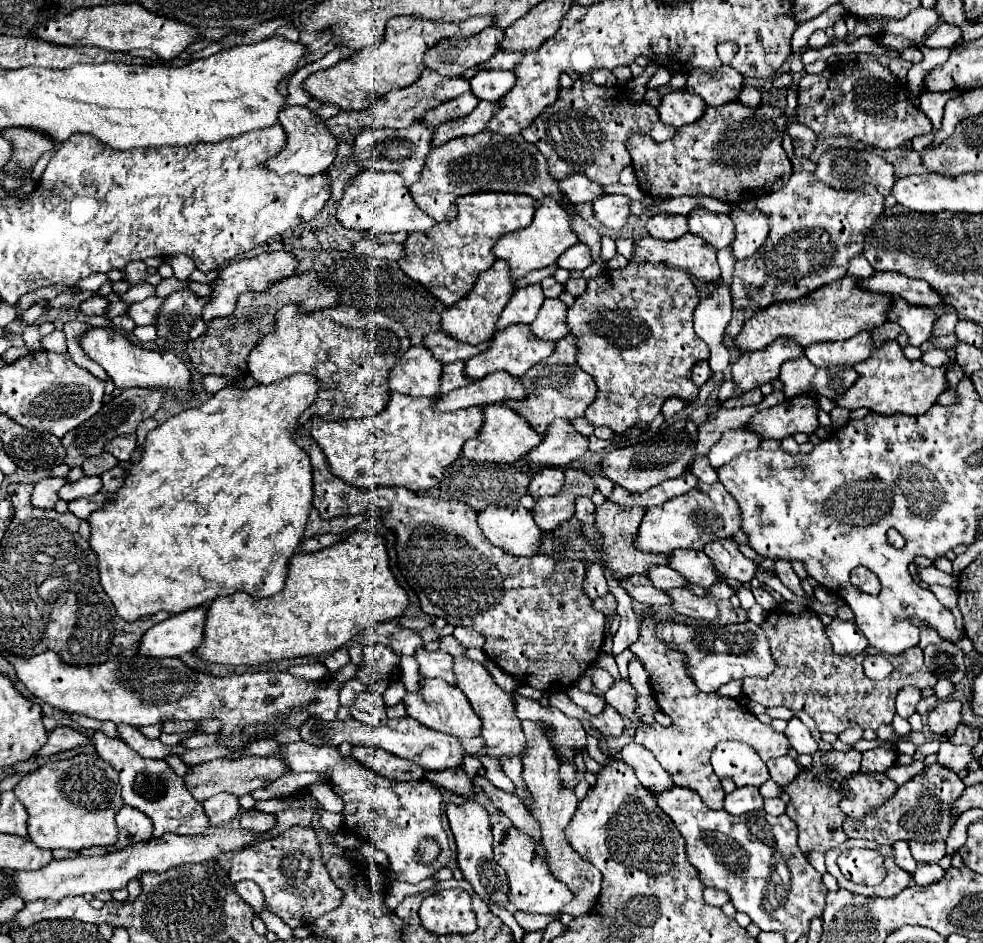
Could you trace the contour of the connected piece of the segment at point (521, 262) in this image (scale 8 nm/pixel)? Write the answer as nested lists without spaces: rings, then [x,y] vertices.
[[[546,198],[542,202],[542,206],[536,210],[530,226],[516,230],[512,234],[506,234],[496,242],[494,256],[496,256],[496,260],[504,260],[510,266],[512,280],[518,280],[532,270],[546,268],[546,266],[554,264],[576,242],[578,240],[570,230],[570,214],[558,202],[554,202],[554,198]]]

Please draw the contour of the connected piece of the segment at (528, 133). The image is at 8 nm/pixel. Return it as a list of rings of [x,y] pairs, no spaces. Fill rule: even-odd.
[[[576,80],[572,88],[560,90],[556,104],[548,106],[532,126],[522,130],[522,136],[544,154],[554,180],[584,174],[596,184],[616,184],[622,168],[630,164],[626,136],[632,132],[646,132],[656,142],[666,142],[676,130],[662,124],[656,108],[648,102],[632,104],[622,88]]]

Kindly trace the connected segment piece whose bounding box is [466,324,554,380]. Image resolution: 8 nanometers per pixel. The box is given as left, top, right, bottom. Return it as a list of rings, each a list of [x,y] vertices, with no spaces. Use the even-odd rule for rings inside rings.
[[[516,324],[512,328],[498,330],[496,336],[492,336],[492,340],[488,342],[488,352],[480,352],[478,356],[474,356],[466,362],[466,376],[470,380],[480,380],[480,376],[486,376],[496,370],[510,372],[512,376],[522,376],[528,368],[532,368],[534,364],[538,364],[540,360],[550,356],[552,350],[554,350],[554,342],[544,342],[544,340],[532,336],[528,324]]]

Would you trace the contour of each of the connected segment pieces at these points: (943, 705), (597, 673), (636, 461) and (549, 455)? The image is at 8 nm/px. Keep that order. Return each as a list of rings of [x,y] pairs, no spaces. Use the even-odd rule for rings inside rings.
[[[942,700],[930,714],[926,716],[926,724],[934,734],[946,734],[948,730],[956,730],[960,724],[962,704],[958,700]]]
[[[592,668],[592,682],[594,682],[594,686],[604,694],[604,692],[608,692],[608,688],[614,684],[614,678],[606,672],[606,670],[602,670],[602,668]]]
[[[678,420],[674,424],[666,424],[664,428],[660,428],[658,434],[654,434],[646,442],[610,450],[602,458],[600,470],[616,486],[620,486],[632,494],[646,492],[648,488],[652,488],[664,480],[680,476],[688,466],[688,460],[694,452],[694,444],[696,444],[696,426],[692,424],[692,420]]]
[[[554,420],[544,432],[542,442],[524,456],[530,464],[544,466],[566,466],[578,460],[588,450],[588,438],[580,436],[568,420]]]

